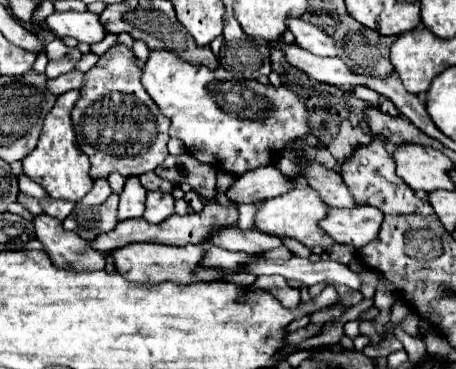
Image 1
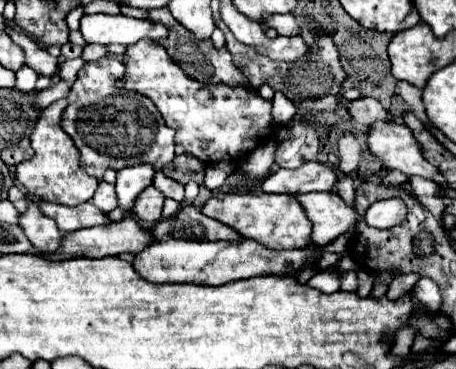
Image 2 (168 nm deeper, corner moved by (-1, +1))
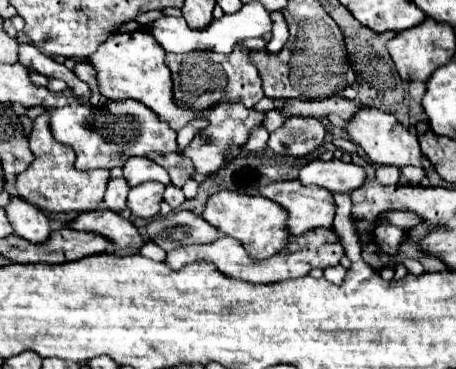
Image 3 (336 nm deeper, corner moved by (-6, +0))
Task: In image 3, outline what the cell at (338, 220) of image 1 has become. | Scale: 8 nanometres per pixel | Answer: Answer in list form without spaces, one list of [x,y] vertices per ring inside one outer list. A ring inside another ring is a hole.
[[[286,180],[266,186],[266,190],[260,190],[260,196],[288,210],[288,226],[294,236],[304,236],[316,228],[332,228],[336,202],[326,188],[302,186],[298,180]]]

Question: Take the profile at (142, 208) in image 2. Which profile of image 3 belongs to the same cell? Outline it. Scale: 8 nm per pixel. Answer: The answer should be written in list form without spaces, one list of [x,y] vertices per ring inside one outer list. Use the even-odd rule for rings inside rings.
[[[148,182],[142,186],[134,186],[128,194],[128,208],[134,216],[152,220],[160,212],[160,202],[164,200],[164,184]]]

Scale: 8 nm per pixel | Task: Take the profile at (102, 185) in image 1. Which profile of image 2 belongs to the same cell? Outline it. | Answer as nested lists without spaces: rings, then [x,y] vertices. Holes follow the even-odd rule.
[[[101,181],[101,183],[99,183],[97,193],[95,193],[95,195],[93,195],[93,199],[91,199],[91,203],[93,203],[93,205],[97,205],[97,207],[99,207],[101,211],[105,211],[105,213],[113,211],[113,209],[117,207],[117,193],[115,193],[115,185],[109,185],[109,183]]]

